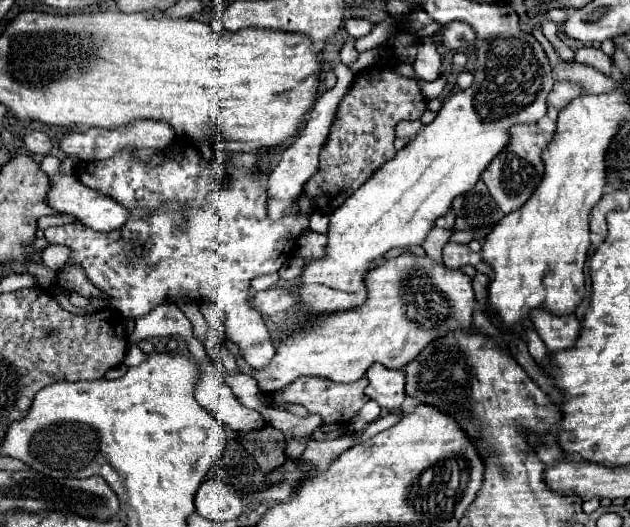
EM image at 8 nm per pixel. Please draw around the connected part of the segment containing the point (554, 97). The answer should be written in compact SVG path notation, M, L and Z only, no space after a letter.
M555 81L555 87L549 95L549 105L555 109L567 107L577 95L581 95L581 87L577 83L567 83L567 81Z

